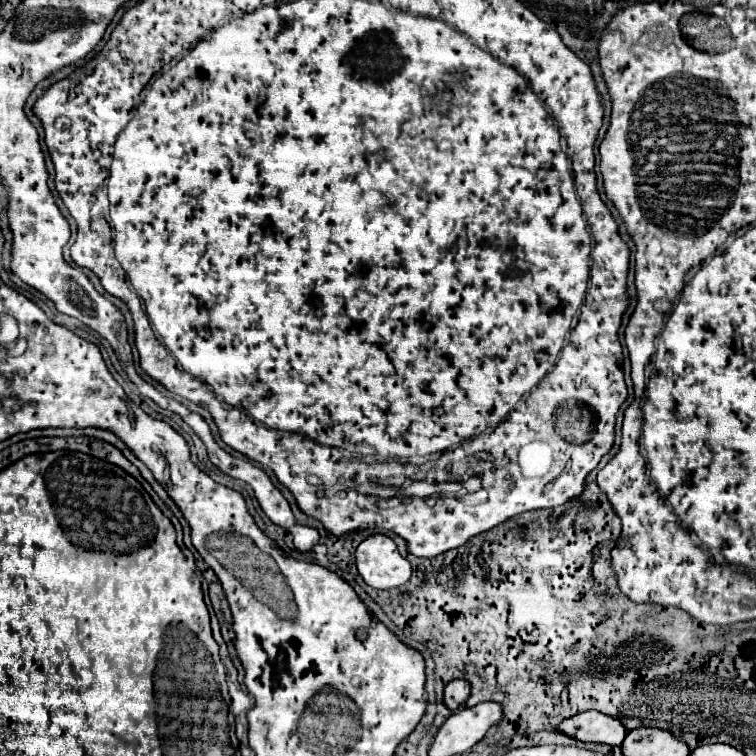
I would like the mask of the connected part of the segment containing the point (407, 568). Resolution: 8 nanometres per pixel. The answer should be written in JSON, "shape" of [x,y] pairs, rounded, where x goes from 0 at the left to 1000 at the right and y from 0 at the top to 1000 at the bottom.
{"shape":[[[488,709],[472,725],[472,754],[480,767],[499,780],[515,780],[544,765],[544,746],[525,730],[517,712]]]}

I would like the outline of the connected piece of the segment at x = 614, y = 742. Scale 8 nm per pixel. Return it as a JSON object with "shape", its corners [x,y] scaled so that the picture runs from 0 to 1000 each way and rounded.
{"shape":[[[776,939],[753,952],[745,952],[742,960],[737,960],[737,968],[758,974],[769,981],[787,981],[806,987],[819,987],[829,971],[816,950],[808,950],[790,939]]]}

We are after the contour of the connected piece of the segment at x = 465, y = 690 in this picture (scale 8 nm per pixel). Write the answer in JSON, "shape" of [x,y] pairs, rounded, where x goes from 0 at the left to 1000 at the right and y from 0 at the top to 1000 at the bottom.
{"shape":[[[597,899],[586,915],[586,931],[594,939],[604,939],[604,937],[610,937],[610,931],[615,931],[620,915],[623,915],[623,910],[615,899]]]}

